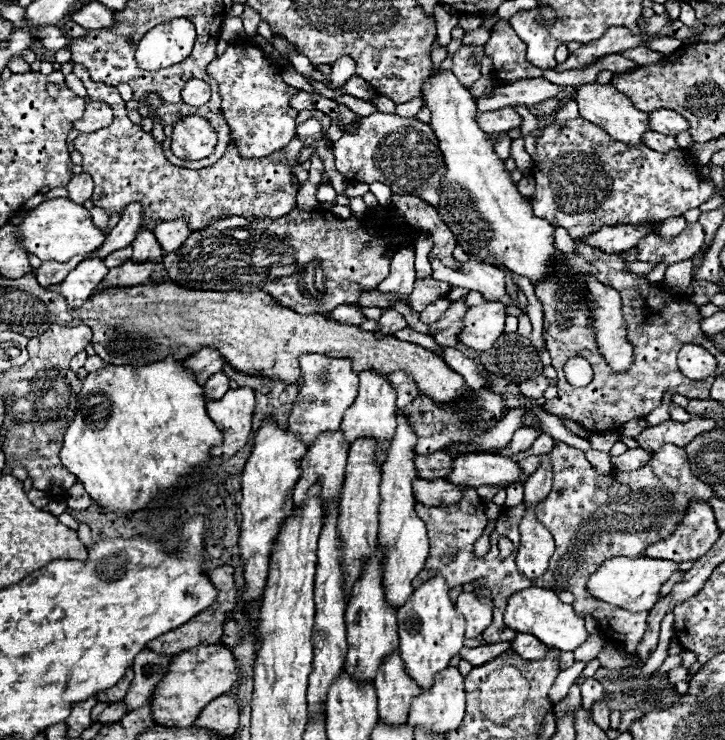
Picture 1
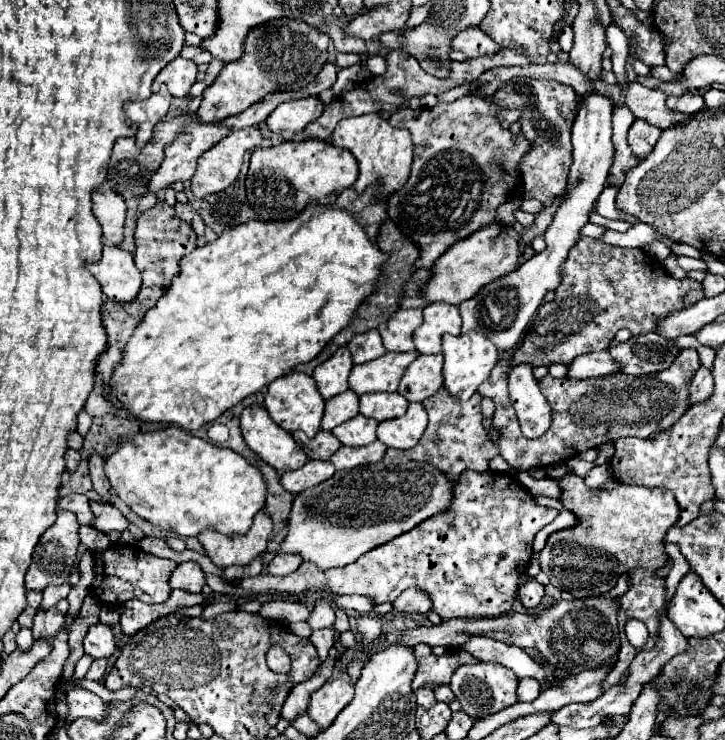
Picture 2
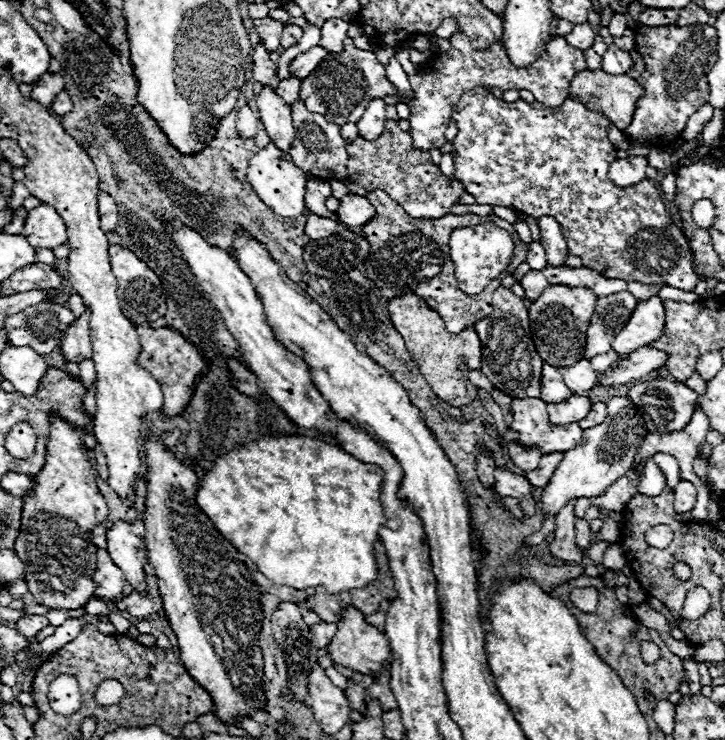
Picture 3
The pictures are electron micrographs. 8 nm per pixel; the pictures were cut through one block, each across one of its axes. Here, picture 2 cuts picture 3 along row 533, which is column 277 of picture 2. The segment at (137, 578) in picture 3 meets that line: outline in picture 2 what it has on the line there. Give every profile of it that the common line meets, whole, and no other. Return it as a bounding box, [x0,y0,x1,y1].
[266,96,324,140]

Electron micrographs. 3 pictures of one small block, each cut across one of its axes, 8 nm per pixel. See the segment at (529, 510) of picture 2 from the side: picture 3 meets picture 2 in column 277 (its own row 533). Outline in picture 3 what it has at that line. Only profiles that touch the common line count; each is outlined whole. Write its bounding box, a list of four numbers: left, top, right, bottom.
[576,518,592,550]

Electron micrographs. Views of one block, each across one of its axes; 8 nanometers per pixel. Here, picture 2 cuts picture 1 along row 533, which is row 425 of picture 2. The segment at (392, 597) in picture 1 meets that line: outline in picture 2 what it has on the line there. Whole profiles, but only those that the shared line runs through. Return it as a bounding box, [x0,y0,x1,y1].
[378,404,428,450]

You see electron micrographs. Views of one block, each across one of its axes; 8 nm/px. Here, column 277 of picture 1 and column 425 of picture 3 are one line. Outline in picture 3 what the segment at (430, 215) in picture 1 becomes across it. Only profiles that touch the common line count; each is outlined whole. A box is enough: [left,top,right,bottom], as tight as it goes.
[362,190,528,334]

